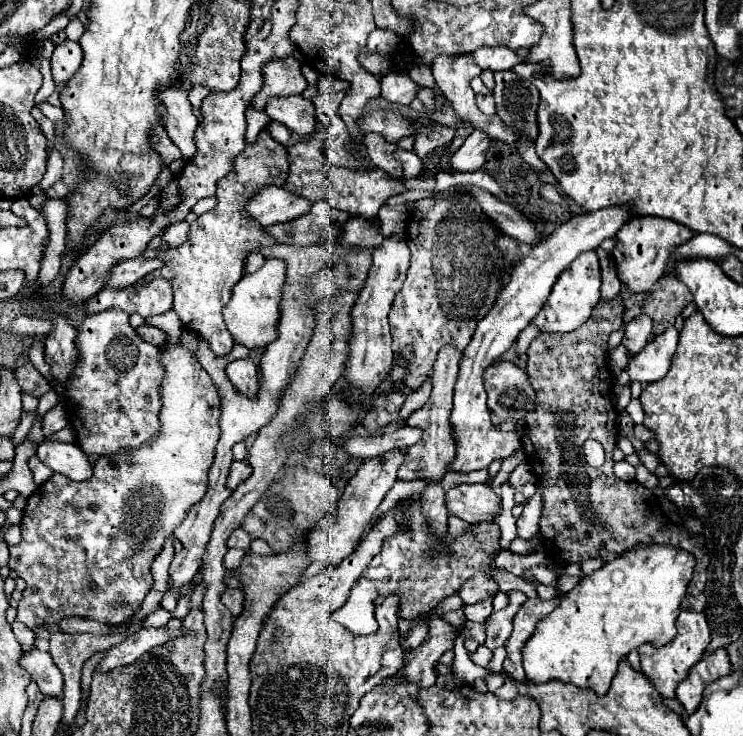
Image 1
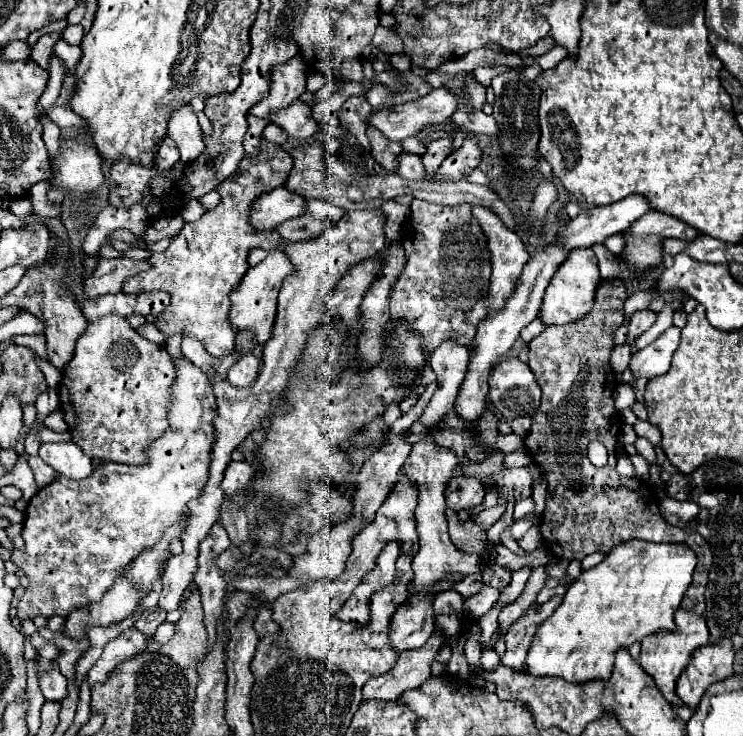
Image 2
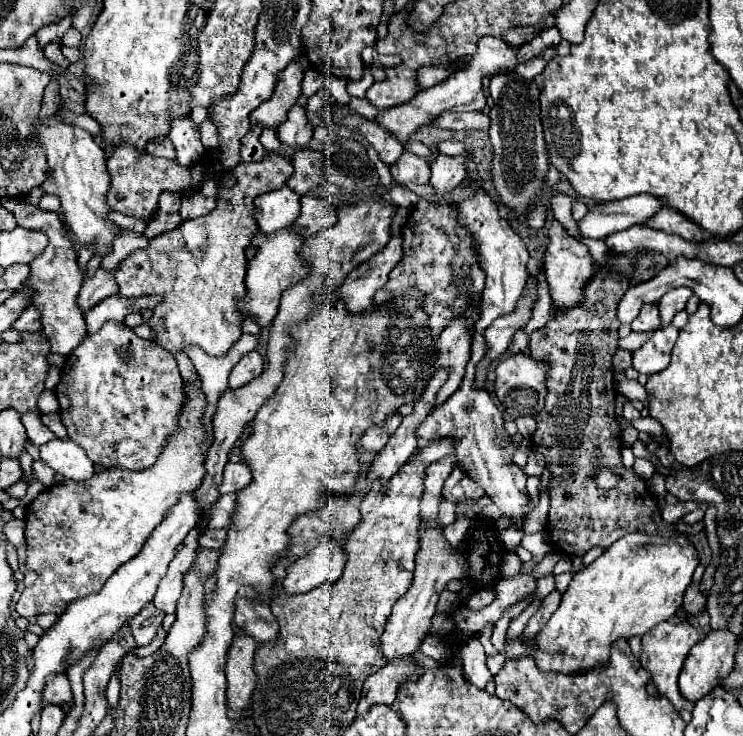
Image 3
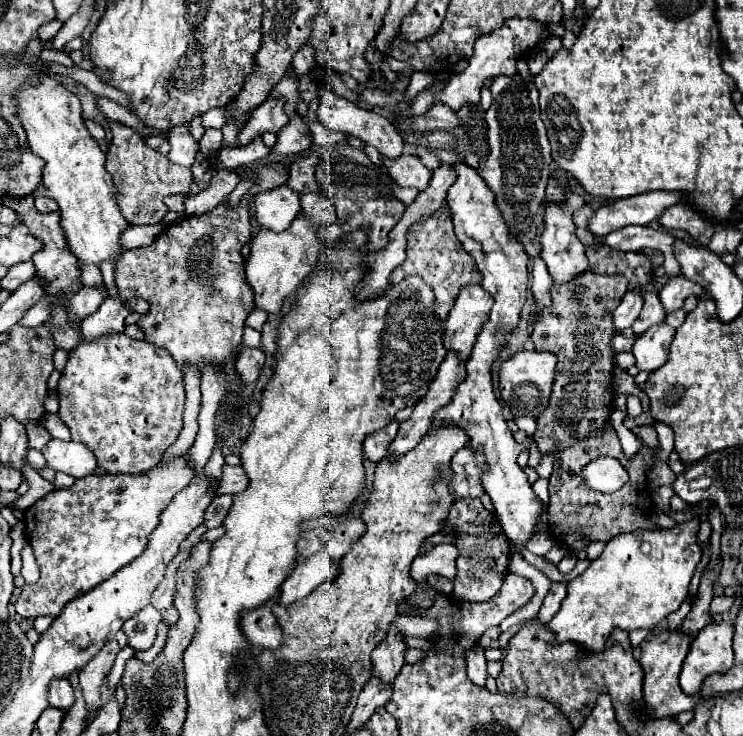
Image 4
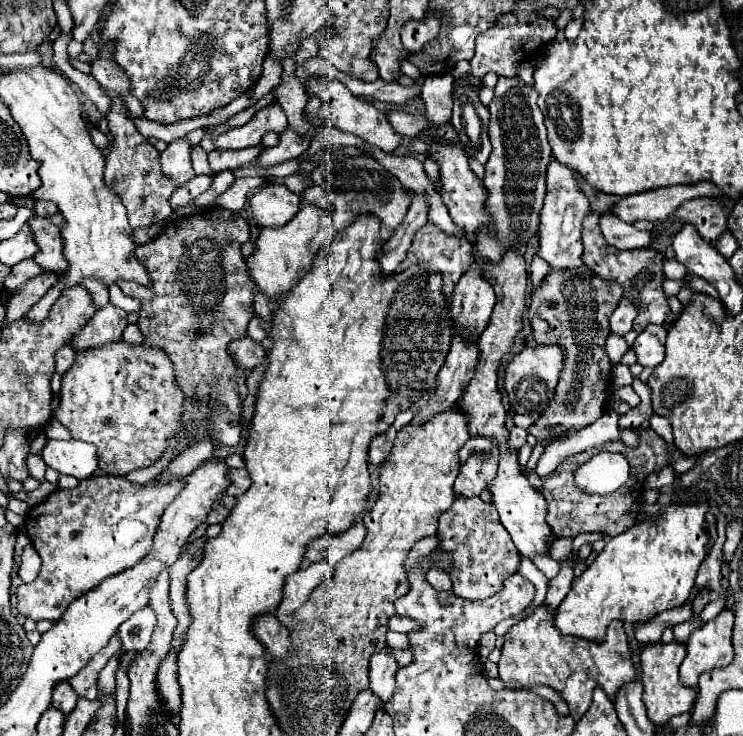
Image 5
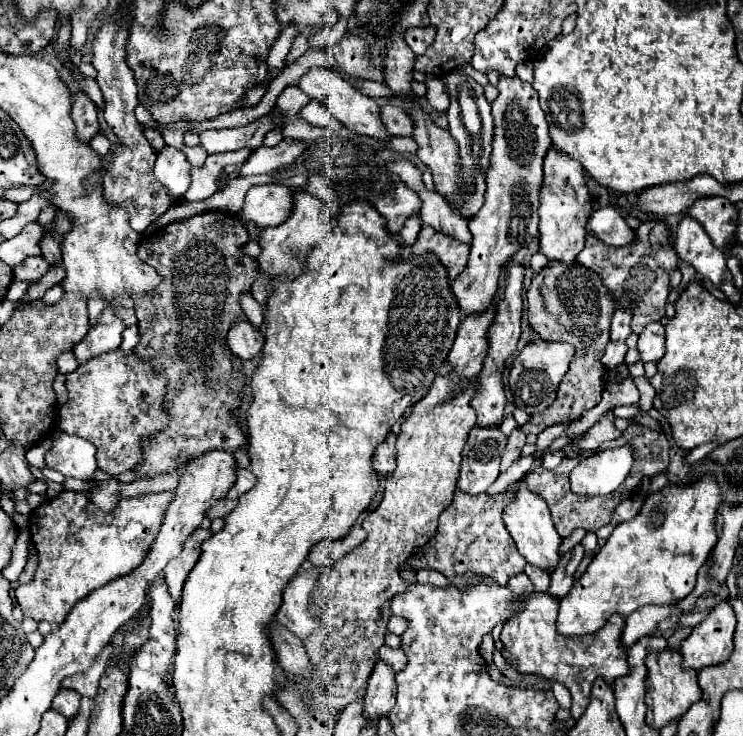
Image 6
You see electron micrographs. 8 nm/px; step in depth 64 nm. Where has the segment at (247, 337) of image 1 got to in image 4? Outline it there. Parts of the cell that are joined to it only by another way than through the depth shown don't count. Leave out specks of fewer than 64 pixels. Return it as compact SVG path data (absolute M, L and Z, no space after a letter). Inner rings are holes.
M298 216L284 232L262 230L260 238L258 234L252 238L250 248L252 252L246 260L246 280L254 290L254 306L264 310L268 316L278 316L284 300L304 284L318 264L318 228L312 226L306 218Z

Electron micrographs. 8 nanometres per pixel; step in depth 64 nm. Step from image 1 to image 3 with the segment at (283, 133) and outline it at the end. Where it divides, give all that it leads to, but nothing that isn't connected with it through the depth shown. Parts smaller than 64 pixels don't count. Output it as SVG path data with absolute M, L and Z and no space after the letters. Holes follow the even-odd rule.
M264 128L262 136L260 136L260 142L262 142L262 146L266 150L278 150L280 144L282 144L280 138L278 138L278 134L276 134L276 130L272 130L272 128Z

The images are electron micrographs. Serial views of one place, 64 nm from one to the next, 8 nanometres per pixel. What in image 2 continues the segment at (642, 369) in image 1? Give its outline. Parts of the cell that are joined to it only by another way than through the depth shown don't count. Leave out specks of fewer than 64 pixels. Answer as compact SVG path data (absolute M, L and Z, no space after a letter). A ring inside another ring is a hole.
M670 326L654 344L638 350L630 360L630 370L636 378L656 378L670 370L672 354L680 342L680 330Z

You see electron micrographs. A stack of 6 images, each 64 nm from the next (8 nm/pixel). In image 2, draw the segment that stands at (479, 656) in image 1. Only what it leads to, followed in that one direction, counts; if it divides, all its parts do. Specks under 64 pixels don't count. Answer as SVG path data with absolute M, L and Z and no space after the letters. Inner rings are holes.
M492 648L484 650L484 652L482 652L482 656L480 656L480 666L482 666L484 670L496 668L496 666L498 666L498 662L500 662L500 658L498 658L498 654L496 654Z

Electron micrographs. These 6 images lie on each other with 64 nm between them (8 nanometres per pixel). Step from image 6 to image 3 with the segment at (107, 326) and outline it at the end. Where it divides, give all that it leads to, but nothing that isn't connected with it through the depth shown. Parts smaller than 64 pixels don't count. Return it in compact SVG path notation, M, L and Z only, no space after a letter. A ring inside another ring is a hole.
M108 296L98 302L94 308L86 310L84 318L88 324L88 332L96 332L102 328L106 320L122 322L128 314L140 310L154 310L162 302L160 296L142 296L142 298L124 298L124 296Z

